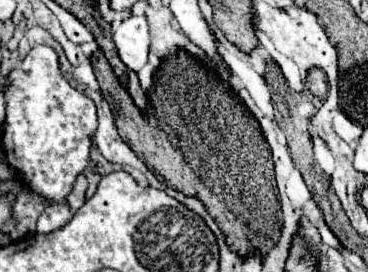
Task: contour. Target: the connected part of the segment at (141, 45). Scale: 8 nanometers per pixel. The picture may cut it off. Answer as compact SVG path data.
M129 16L113 28L113 42L127 68L139 72L149 56L149 26L145 16Z

